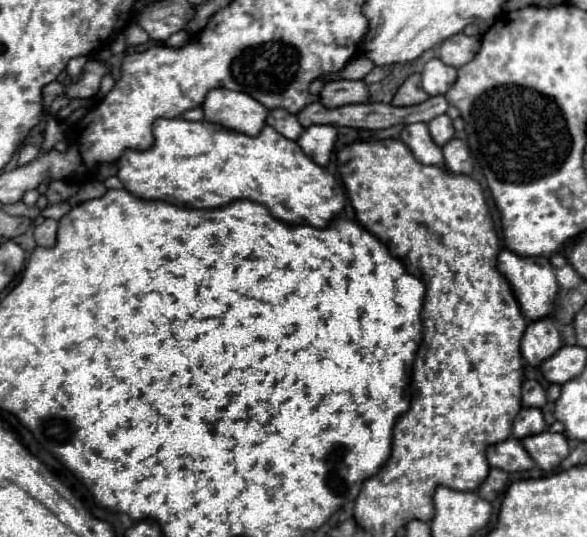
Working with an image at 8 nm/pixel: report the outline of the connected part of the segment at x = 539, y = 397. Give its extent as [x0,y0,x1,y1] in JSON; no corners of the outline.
[522,381,546,407]

